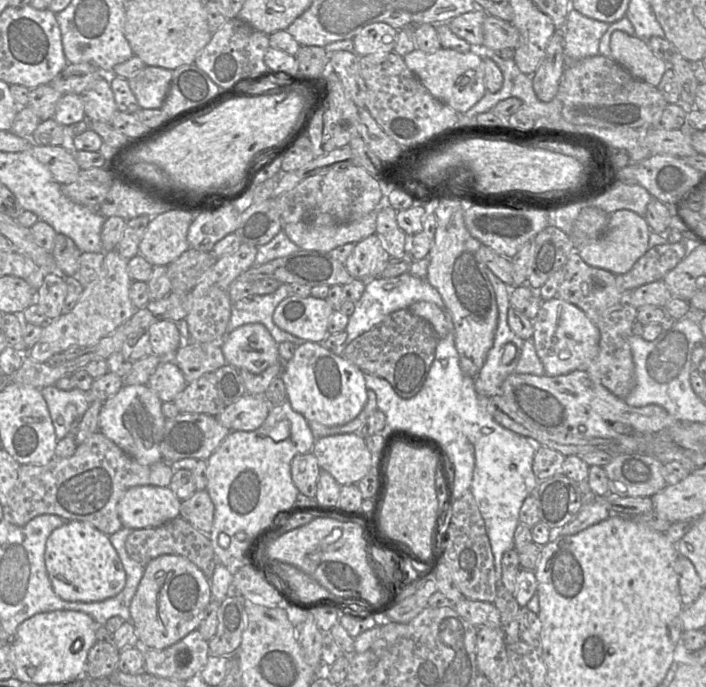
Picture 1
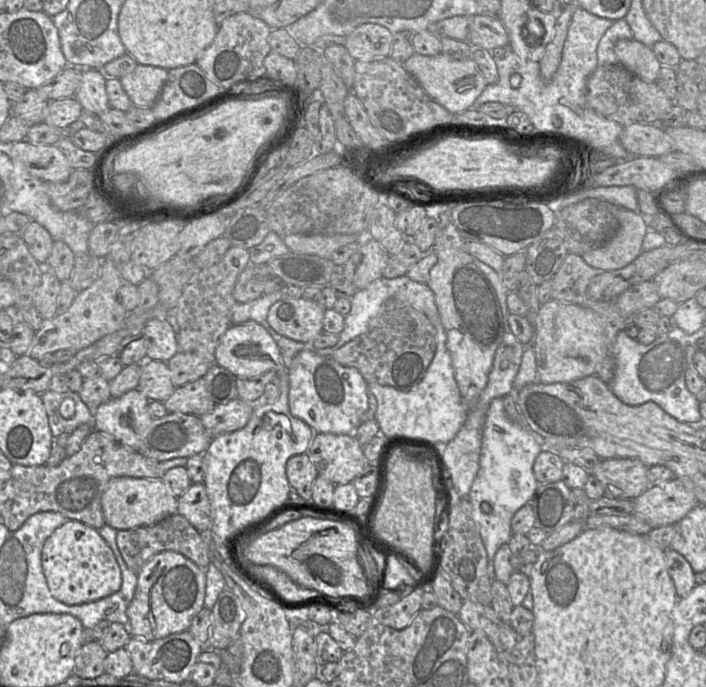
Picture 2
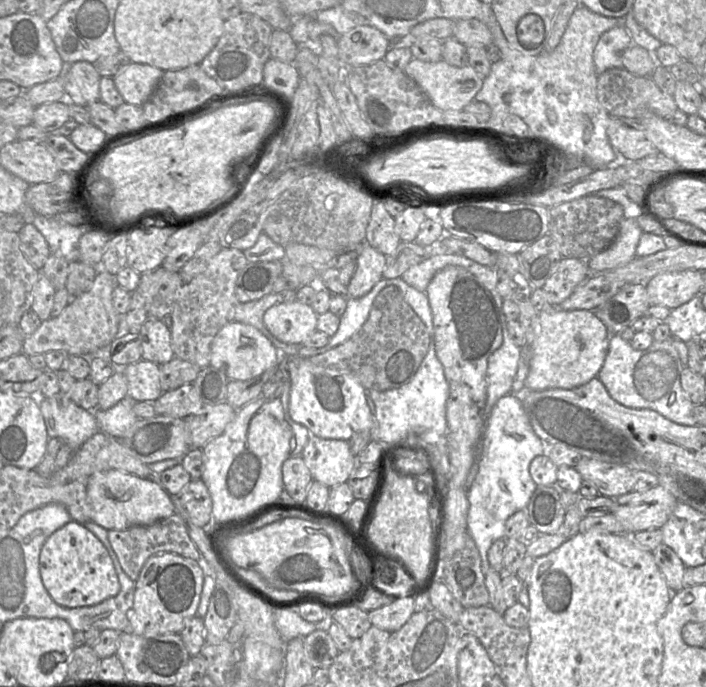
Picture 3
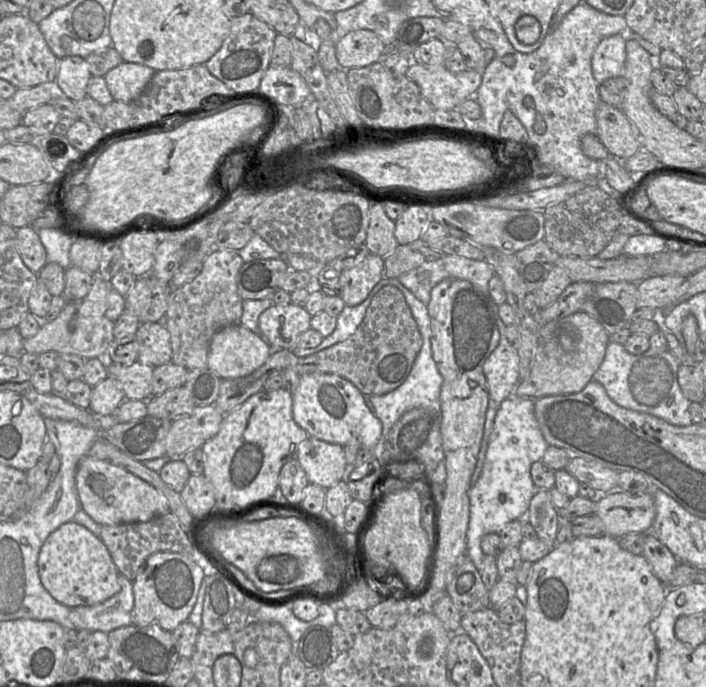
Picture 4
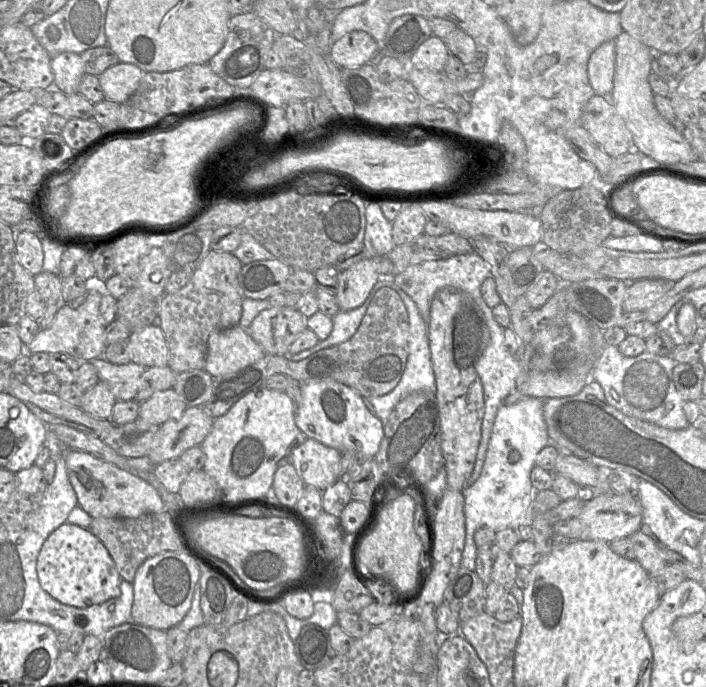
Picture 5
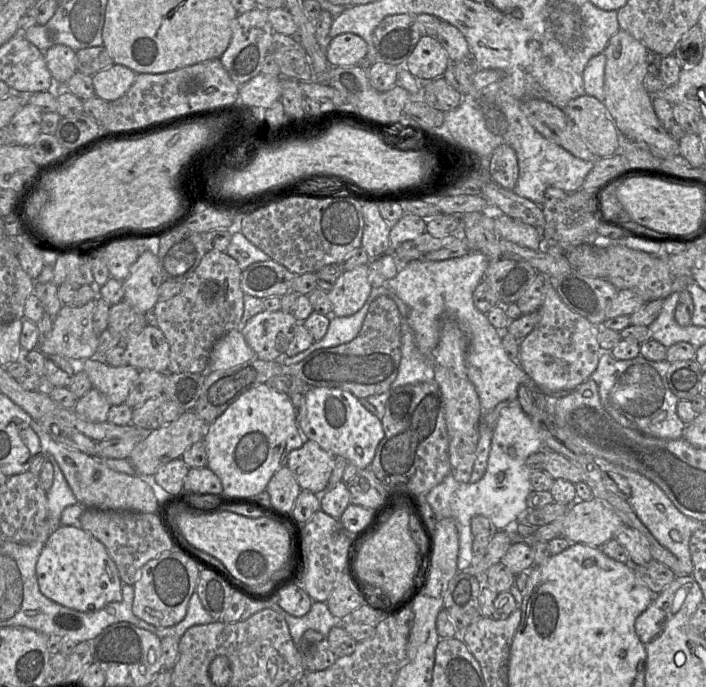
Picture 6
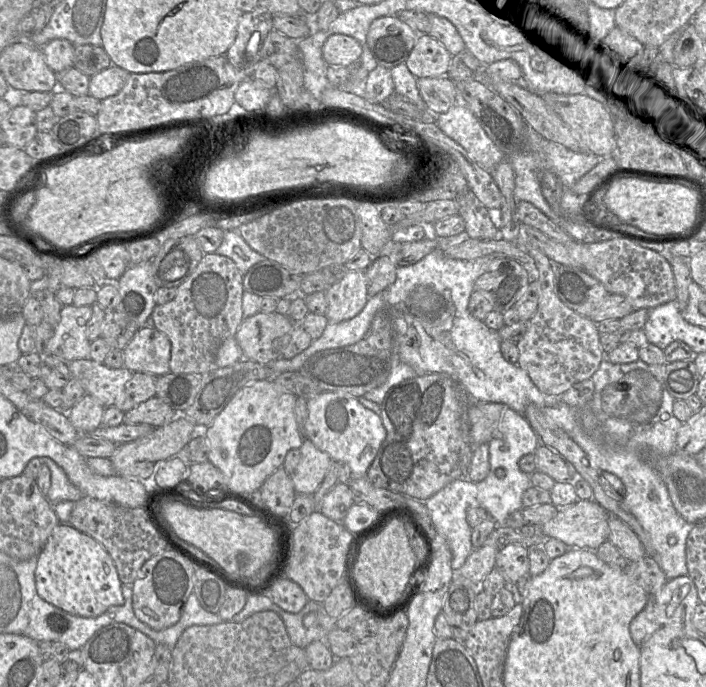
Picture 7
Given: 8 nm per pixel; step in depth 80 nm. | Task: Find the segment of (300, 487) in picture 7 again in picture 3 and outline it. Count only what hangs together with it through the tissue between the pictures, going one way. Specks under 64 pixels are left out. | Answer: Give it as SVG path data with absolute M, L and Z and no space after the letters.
M311 435L301 456L313 480L329 488L347 482L358 465L346 440Z

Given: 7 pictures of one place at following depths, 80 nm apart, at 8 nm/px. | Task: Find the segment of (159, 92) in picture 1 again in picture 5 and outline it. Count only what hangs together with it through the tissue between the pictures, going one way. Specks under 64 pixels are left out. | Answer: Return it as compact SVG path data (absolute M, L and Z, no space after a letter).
M119 62L98 76L105 99L124 103L137 89L147 72L130 63Z

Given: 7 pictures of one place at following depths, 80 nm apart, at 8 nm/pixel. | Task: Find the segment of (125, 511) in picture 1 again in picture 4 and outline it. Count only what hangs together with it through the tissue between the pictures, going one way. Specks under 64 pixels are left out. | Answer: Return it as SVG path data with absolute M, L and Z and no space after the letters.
M85 456L78 464L76 489L82 509L100 525L147 522L170 512L167 498L152 485L109 461Z

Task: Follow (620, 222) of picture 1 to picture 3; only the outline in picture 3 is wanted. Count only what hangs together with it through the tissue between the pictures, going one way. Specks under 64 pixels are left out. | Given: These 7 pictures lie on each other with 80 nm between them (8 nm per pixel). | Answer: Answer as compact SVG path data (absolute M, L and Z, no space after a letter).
M625 217L614 241L603 251L587 260L591 272L605 272L630 262L643 231L633 217Z

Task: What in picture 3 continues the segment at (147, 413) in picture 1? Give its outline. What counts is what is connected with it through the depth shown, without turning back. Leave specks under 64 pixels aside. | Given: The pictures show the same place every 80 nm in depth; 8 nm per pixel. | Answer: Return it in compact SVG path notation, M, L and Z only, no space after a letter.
M126 396L110 409L96 409L94 416L99 430L121 439L138 419L133 410L135 403L136 401Z

